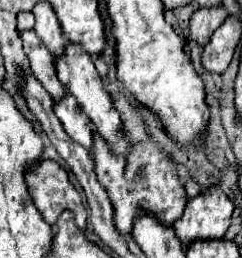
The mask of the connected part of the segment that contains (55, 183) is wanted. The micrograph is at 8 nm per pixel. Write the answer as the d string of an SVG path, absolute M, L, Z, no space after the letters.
M50 159L40 161L38 167L28 171L26 183L30 187L34 205L38 207L48 225L54 227L60 213L70 209L74 213L80 231L86 231L88 213L86 207L82 205L82 197L70 183L68 173L56 161Z

